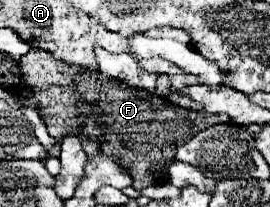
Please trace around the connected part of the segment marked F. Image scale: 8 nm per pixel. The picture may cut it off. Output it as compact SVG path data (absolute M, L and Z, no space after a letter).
M31 48L19 60L19 69L23 83L33 91L35 103L39 107L39 115L43 117L47 125L47 133L61 141L69 129L79 129L85 121L83 109L99 107L103 125L109 129L105 137L105 155L113 155L133 177L135 189L145 189L157 181L161 181L161 175L151 175L149 169L153 163L171 163L175 161L175 149L183 143L187 143L191 137L195 137L199 131L217 125L227 123L229 117L225 115L209 115L209 113L197 113L181 109L157 95L149 95L143 89L131 89L119 81L107 79L103 73L91 73L73 69L69 65L63 65L61 61L53 59L47 51Z

